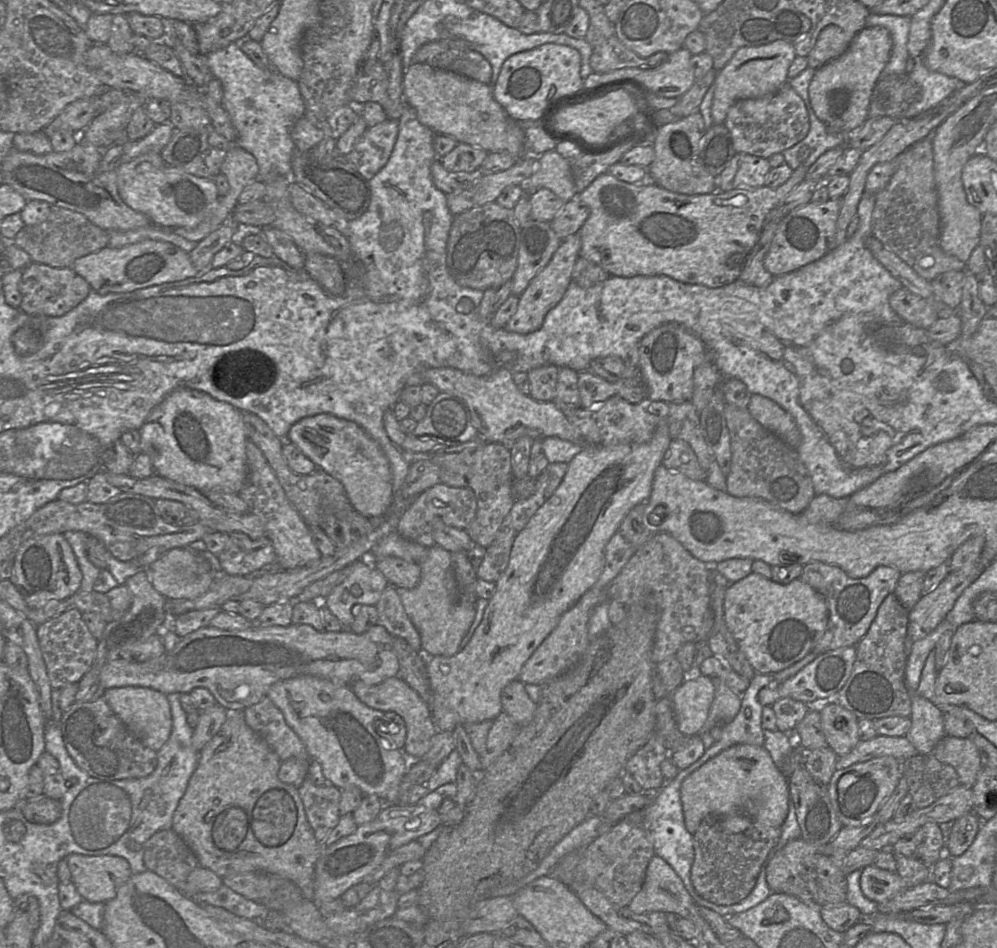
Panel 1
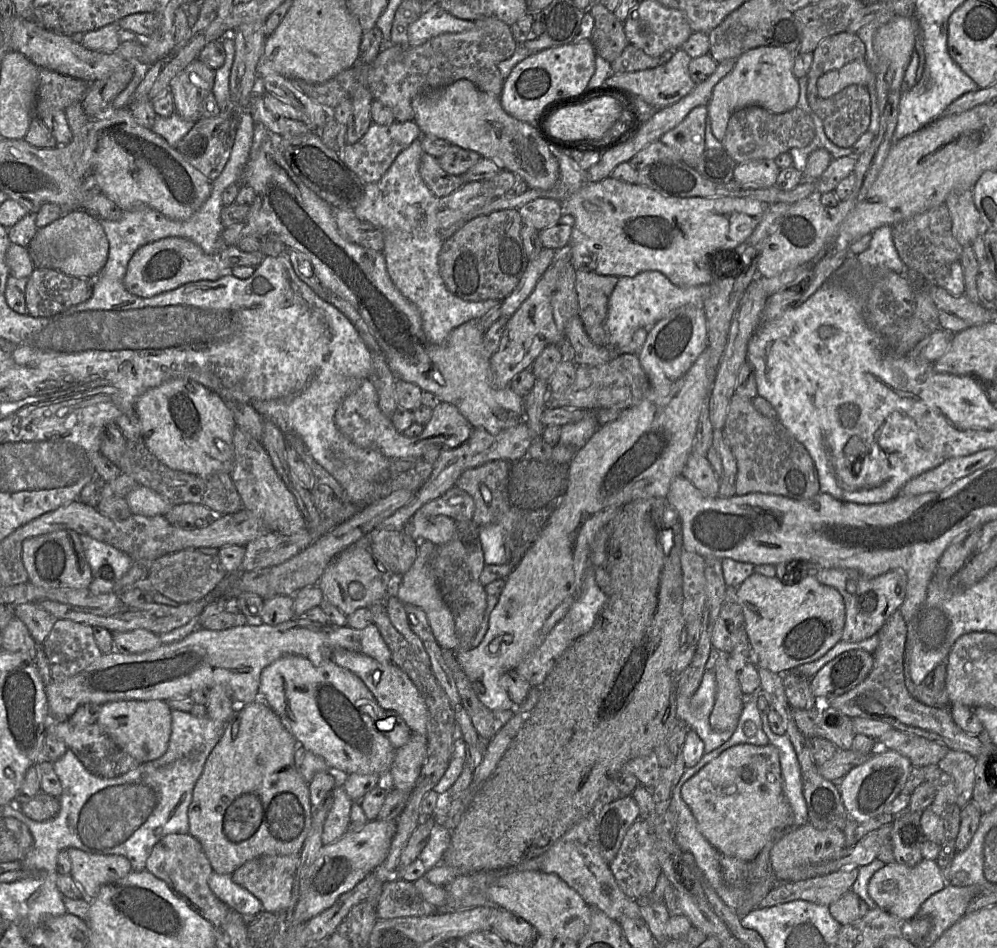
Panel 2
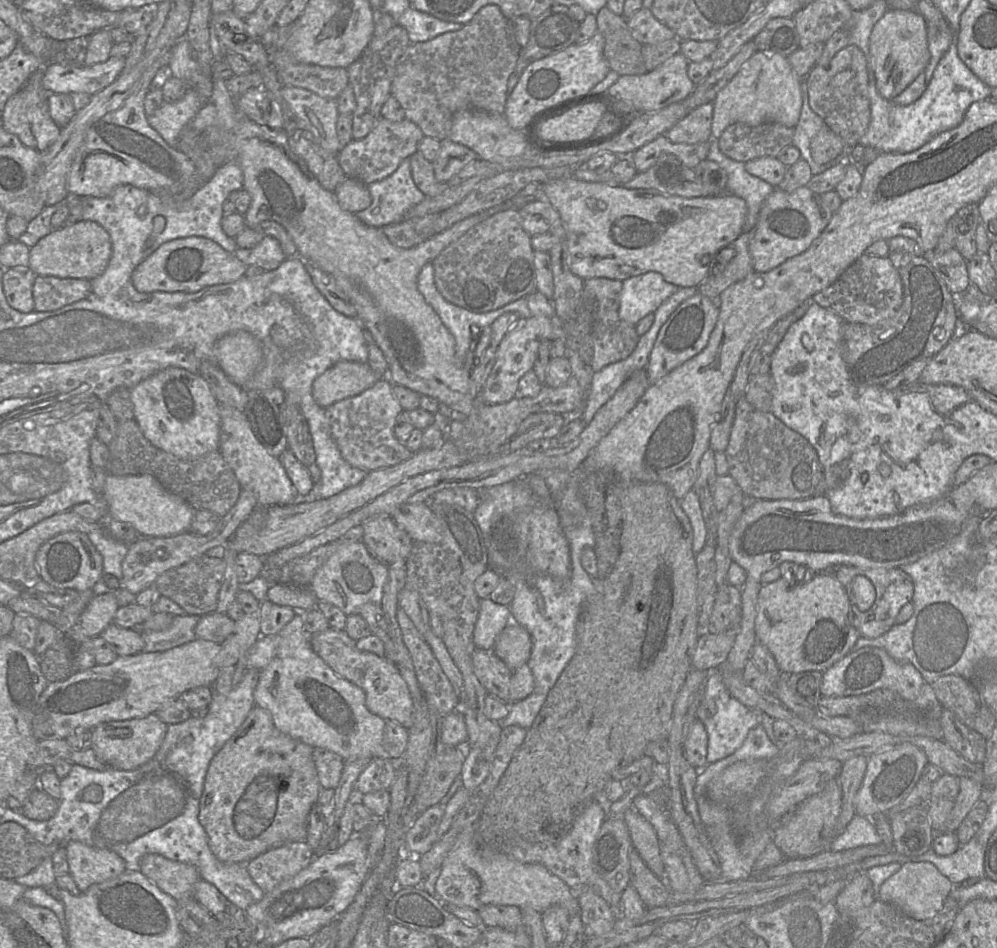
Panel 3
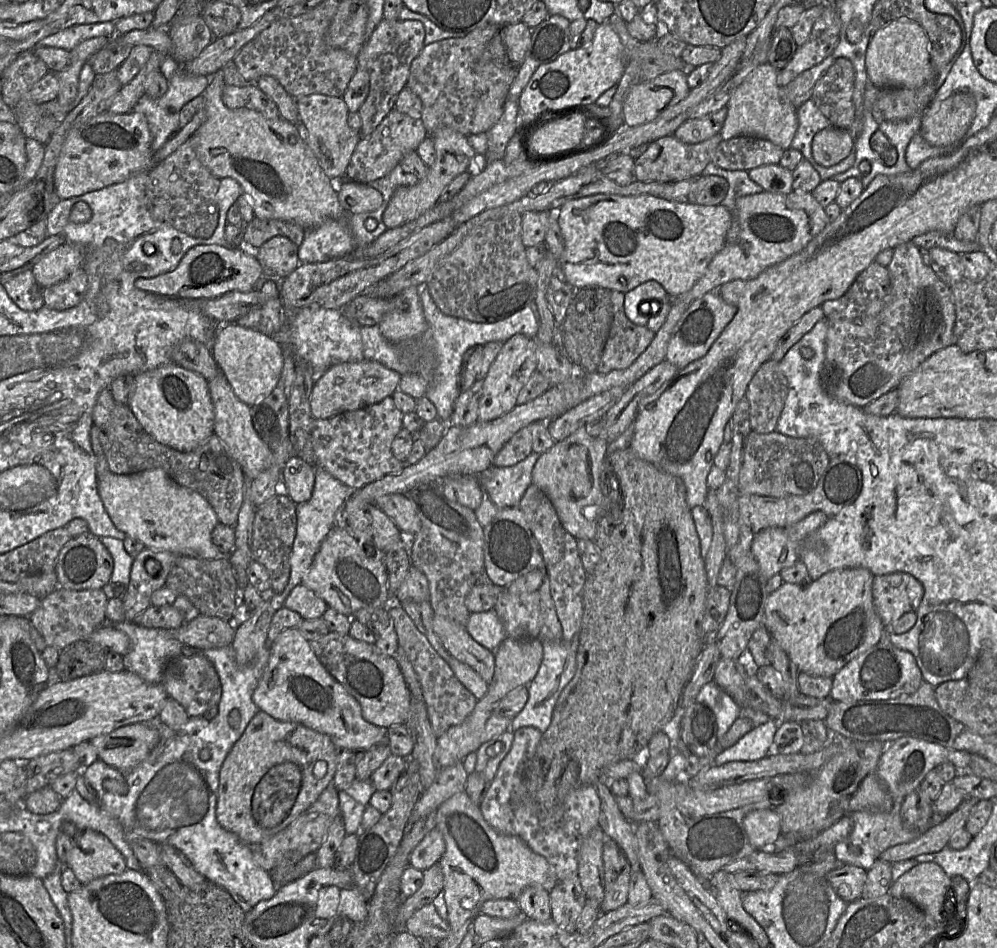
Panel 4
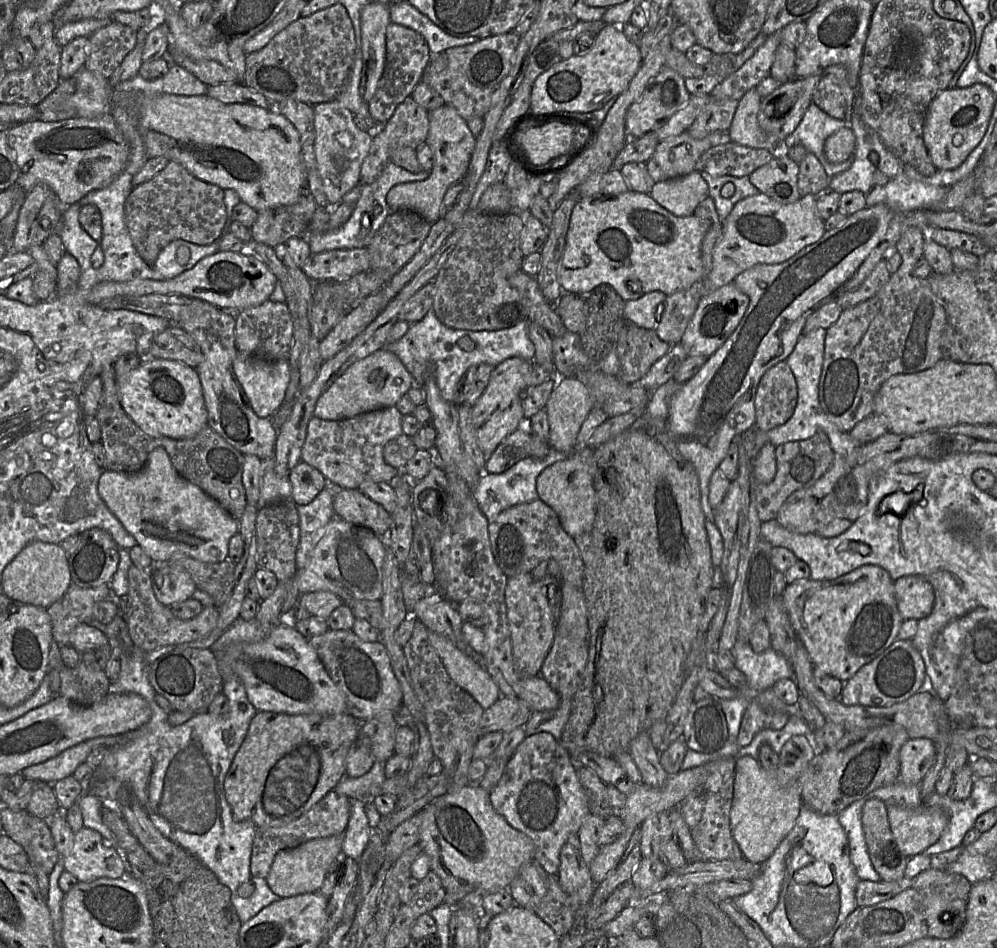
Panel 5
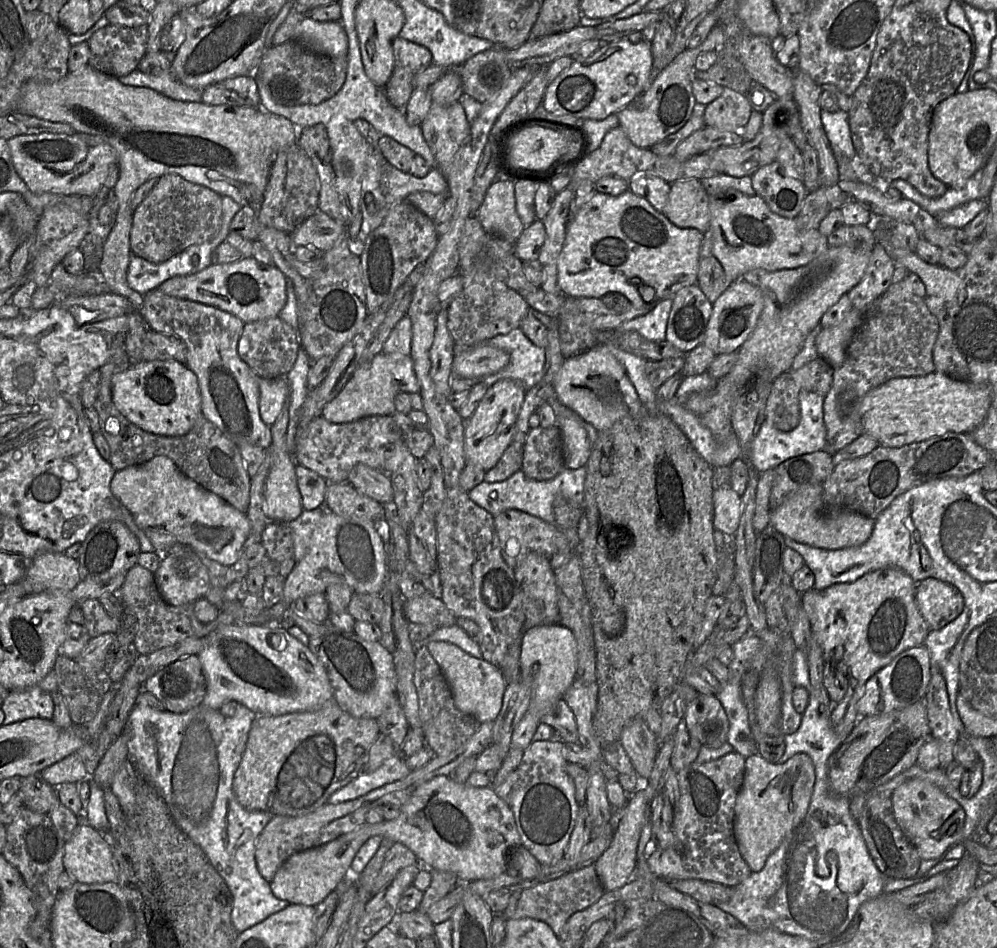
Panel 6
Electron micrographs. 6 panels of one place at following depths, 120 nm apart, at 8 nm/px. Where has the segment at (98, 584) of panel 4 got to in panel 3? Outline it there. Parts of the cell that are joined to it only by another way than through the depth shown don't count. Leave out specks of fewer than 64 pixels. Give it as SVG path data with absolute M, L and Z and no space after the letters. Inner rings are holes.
M65 532L49 539L37 551L35 562L40 578L56 588L92 590L103 576L103 558L88 534L81 532Z

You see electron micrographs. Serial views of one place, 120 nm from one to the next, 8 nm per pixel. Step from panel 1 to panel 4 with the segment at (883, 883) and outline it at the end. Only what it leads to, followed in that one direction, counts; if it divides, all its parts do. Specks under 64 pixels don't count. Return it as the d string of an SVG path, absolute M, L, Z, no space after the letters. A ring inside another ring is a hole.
M933 862L919 863L911 868L892 883L888 893L894 897L909 899L934 920L941 919L946 901L953 897L950 877L941 866Z

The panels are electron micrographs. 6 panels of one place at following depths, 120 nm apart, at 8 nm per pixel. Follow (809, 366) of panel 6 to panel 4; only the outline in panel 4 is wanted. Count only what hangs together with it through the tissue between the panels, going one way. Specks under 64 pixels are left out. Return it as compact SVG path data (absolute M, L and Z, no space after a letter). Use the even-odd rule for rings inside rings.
M770 359L762 364L746 392L753 431L767 434L776 430L788 391L788 380L780 363Z

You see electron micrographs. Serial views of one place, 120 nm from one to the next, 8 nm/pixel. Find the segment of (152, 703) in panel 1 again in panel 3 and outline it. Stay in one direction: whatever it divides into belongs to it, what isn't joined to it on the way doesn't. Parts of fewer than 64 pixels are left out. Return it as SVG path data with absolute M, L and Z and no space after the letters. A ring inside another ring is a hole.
M155 713L144 718L104 722L93 729L92 748L108 767L134 770L154 757L163 742L167 728L168 725Z

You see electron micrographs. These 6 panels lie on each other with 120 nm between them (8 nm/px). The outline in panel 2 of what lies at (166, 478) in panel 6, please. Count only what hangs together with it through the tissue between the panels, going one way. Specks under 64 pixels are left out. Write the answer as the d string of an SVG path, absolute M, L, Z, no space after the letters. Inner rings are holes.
M137 485L126 496L127 504L132 514L143 516L165 516L173 504L146 486Z

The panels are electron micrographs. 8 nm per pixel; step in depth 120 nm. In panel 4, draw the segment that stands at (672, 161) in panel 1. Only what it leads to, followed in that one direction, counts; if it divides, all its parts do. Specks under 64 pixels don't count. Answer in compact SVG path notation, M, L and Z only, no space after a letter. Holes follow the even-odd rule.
M724 106L715 112L688 119L676 129L673 136L686 144L696 144L705 141L720 132L727 112L727 106Z

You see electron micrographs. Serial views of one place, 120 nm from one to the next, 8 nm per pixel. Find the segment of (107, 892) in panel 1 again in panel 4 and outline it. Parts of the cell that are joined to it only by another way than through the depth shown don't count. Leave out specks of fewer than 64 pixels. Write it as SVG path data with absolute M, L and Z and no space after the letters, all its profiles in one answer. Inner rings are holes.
M90 829L78 830L72 838L67 867L82 885L127 869L123 855L109 839Z

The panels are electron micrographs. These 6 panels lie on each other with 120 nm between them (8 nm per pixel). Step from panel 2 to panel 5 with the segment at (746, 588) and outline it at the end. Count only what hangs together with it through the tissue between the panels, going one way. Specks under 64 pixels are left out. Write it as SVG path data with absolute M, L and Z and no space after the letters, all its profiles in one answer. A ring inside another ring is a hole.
M864 565L845 575L842 575L834 580L800 580L792 584L787 585L782 596L783 605L788 613L790 623L794 629L794 632L798 638L798 641L805 647L808 655L815 668L822 670L824 673L839 679L845 683L852 678L856 672L867 663L871 662L874 658L880 655L885 649L887 649L898 638L898 633L904 619L899 614L897 603L894 595L894 580L891 579L889 573L883 568L876 565Z

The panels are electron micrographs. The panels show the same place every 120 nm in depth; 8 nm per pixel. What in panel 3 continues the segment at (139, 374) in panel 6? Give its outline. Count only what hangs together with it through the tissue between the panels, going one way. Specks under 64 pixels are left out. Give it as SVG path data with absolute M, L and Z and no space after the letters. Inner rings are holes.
M167 368L144 379L130 390L134 419L155 447L184 460L219 449L219 402L199 375L181 368Z

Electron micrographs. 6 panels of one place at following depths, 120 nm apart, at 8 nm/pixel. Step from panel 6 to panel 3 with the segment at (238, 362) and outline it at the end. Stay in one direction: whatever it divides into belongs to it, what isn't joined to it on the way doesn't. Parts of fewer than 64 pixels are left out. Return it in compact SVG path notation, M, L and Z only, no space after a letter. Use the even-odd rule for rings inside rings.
M219 404L219 450L233 470L241 488L250 490L257 499L258 507L284 506L299 500L279 458L270 455L254 435L244 414L233 407Z

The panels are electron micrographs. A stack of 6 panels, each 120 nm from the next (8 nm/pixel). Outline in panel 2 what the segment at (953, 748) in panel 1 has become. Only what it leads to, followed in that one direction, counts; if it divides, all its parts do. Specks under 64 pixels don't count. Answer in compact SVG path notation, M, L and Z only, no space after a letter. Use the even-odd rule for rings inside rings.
M949 750L938 763L939 768L954 781L957 804L962 809L972 801L975 783L976 758L967 752Z

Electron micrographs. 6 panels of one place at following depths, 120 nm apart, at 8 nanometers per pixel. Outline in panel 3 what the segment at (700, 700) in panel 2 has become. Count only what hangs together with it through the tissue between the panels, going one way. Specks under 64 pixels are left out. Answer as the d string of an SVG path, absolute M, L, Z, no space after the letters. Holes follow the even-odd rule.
M719 670L708 673L703 696L695 713L708 735L707 763L714 763L734 754L746 741L749 731L761 724L758 715L761 713L746 707L731 696Z

